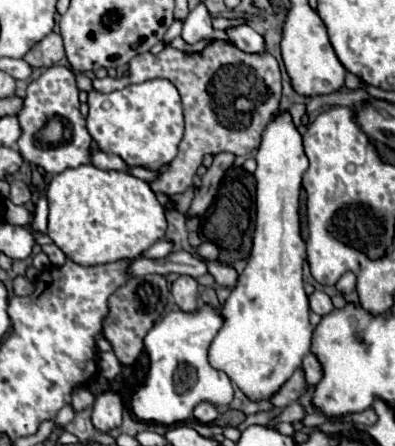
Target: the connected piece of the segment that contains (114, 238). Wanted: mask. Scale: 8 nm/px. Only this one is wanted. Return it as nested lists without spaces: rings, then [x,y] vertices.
[[[90,163],[76,169],[66,169],[52,177],[46,199],[50,207],[48,235],[70,261],[80,265],[104,265],[122,259],[136,259],[150,245],[160,241],[166,231],[166,211],[156,199],[156,193],[146,181],[124,171],[102,171]]]

